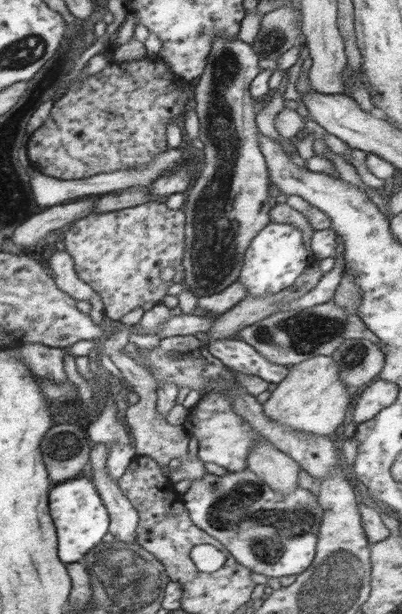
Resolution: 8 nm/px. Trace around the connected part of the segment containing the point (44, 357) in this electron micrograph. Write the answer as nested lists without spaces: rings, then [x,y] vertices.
[[[25,343],[18,346],[20,356],[32,374],[51,380],[55,384],[69,382],[63,371],[63,356],[69,353],[69,347],[53,348],[41,343]]]

